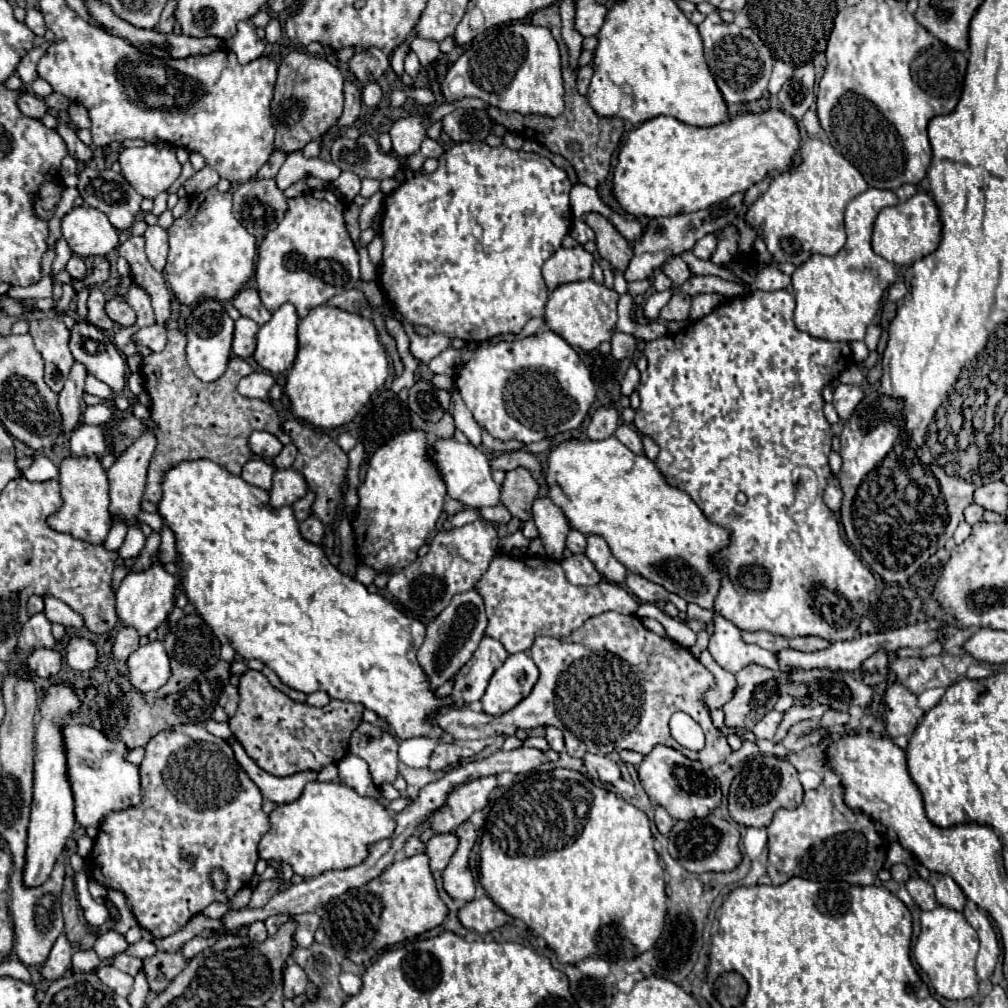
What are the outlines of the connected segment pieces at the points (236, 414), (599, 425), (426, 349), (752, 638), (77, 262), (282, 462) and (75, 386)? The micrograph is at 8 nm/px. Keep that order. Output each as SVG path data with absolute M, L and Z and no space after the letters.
M178 329L168 331L168 343L160 353L144 357L144 387L154 403L150 417L158 425L154 431L158 445L148 467L148 481L144 491L146 501L158 503L162 499L162 481L166 477L166 469L172 469L182 461L210 459L230 473L240 475L244 463L248 463L254 455L248 445L250 435L254 431L273 434L280 431L280 419L270 403L242 397L236 391L236 383L250 373L254 373L254 369L248 361L232 357L228 371L218 381L200 381L186 363L186 333L180 333Z
M600 407L594 415L592 415L592 421L588 425L588 439L590 441L602 441L602 439L608 439L610 435L614 435L616 427L618 427L618 421L620 421L620 415L616 411L616 407L610 407L610 409L604 409Z
M404 323L404 327L406 327L406 331L412 339L410 351L422 363L428 363L430 359L434 359L436 355L440 355L444 349L448 349L452 345L452 339L446 333L434 333L430 337L420 337L420 335L414 333L414 329L408 323Z
M742 631L742 641L744 641L744 643L760 645L762 649L768 649L768 651L772 651L772 653L776 653L776 651L788 647L788 641L786 641L784 637L772 635L772 633L766 633L766 631L756 631L756 633Z
M72 255L72 259L68 261L66 265L66 271L70 273L72 279L84 279L88 275L88 269L86 269L86 263L78 257L78 255Z
M290 443L290 445L286 445L282 451L280 451L280 455L274 459L274 467L282 467L282 469L288 469L288 467L292 467L292 463L294 463L294 459L296 459L296 453L298 453L298 449L296 449L296 445L294 443Z
M76 361L72 365L70 373L68 373L64 389L58 395L58 407L62 409L62 427L64 427L64 431L72 431L80 421L80 413L82 413L80 401L82 401L82 395L84 395L86 375L88 375L86 367Z

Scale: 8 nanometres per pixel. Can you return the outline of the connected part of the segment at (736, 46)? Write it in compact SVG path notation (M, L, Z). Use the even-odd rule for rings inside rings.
M712 11L710 15L706 15L704 23L700 23L698 29L704 39L704 55L706 55L708 67L726 103L742 105L742 103L760 99L770 79L770 51L760 41L758 33L754 29L742 29L734 23L724 23L718 11Z

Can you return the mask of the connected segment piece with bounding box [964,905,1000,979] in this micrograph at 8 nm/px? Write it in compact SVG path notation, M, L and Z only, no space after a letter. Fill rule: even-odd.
M966 905L964 917L976 929L978 939L980 939L980 951L976 957L978 979L990 979L990 975L994 973L996 961L998 961L998 955L1000 955L1000 947L998 947L998 939L994 935L994 929L992 929L988 917L984 913L980 913L976 907Z

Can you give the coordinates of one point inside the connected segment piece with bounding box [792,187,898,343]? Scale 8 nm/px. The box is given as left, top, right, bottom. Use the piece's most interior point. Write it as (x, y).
(836, 298)

